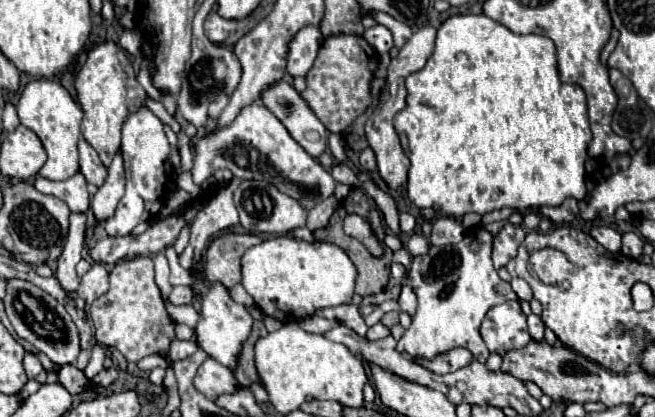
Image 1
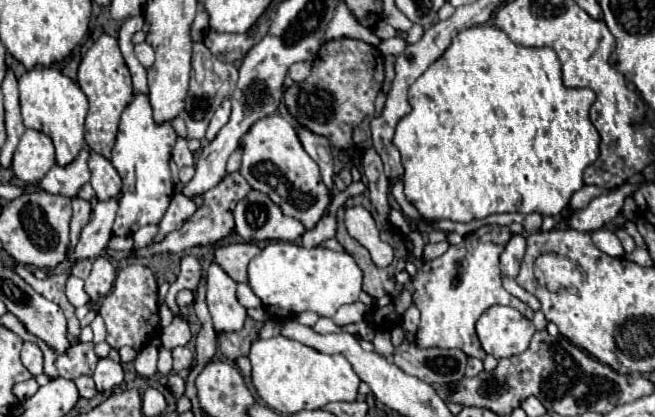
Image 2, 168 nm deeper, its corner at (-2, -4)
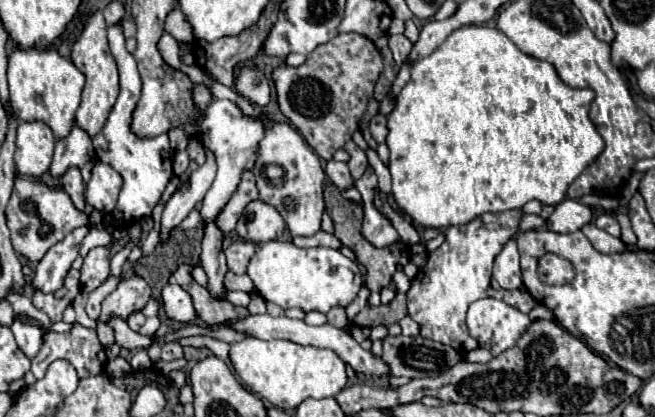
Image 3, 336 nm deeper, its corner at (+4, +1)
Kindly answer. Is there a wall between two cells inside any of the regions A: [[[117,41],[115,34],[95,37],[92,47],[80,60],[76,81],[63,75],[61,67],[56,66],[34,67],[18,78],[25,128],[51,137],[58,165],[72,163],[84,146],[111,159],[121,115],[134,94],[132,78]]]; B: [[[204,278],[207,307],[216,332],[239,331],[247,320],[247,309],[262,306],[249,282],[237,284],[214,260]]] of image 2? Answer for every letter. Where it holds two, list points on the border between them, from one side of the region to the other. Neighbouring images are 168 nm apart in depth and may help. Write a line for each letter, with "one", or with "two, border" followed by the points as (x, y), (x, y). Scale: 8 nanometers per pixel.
A: two, border (76, 81), (87, 100), (87, 112), (83, 124), (83, 137), (86, 145)
B: two, border (238, 284), (235, 287), (235, 296), (246, 309)

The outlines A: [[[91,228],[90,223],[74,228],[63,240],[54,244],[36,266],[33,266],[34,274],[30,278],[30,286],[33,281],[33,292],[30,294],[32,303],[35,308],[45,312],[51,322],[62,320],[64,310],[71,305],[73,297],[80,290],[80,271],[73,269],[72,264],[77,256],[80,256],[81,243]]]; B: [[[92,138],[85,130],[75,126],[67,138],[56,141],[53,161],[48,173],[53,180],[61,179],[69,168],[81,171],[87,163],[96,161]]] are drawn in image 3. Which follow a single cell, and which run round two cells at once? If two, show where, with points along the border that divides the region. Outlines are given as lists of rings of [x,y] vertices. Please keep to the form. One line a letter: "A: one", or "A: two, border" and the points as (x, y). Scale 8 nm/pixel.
A: two, border (71, 267), (56, 290), (49, 292), (44, 292), (40, 289), (33, 290)
B: one

